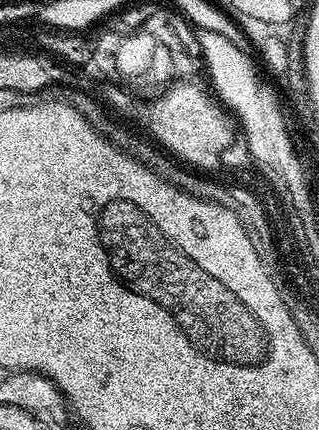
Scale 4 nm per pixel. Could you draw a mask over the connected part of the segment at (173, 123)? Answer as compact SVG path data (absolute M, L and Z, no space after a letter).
M186 85L174 89L173 92L166 89L158 94L162 102L157 107L157 125L148 132L149 136L182 165L198 171L217 170L221 166L224 150L236 136L235 122L222 102L206 87L201 90Z

